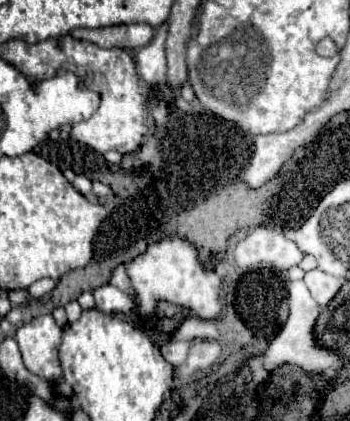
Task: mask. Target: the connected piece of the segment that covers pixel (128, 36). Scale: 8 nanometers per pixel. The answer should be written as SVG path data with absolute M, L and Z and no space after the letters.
M120 24L106 28L74 28L70 32L76 40L86 40L102 48L142 48L152 40L152 28L148 24Z

